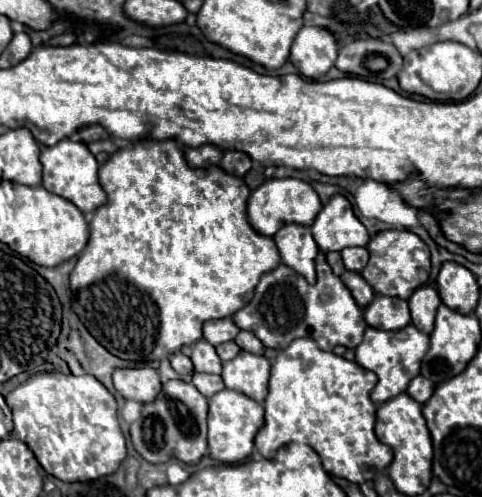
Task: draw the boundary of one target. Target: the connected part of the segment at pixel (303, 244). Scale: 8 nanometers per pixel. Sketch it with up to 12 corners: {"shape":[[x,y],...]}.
{"shape":[[288,223],[274,235],[282,263],[316,283],[318,245],[310,227]]}

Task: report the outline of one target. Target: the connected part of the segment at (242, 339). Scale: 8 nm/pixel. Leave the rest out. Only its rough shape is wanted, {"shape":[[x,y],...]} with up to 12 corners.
{"shape":[[240,331],[234,343],[240,349],[264,353],[264,345],[254,333]]}

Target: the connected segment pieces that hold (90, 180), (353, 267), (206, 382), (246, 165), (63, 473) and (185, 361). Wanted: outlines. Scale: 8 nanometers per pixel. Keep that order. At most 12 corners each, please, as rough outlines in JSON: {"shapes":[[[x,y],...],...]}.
{"shapes":[[[62,139],[42,151],[42,185],[82,213],[104,205],[98,161]],[[348,247],[342,255],[348,271],[360,273],[368,263],[366,247]],[[194,373],[194,385],[204,397],[226,387],[220,375]],[[226,151],[220,167],[242,177],[252,159],[240,151]],[[36,373],[6,401],[20,441],[60,481],[126,457],[94,375]],[[184,353],[170,355],[170,365],[180,377],[192,375],[194,365]]]}

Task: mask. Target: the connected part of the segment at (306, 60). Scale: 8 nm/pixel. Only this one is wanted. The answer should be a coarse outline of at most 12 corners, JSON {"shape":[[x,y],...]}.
{"shape":[[306,25],[294,37],[292,65],[320,79],[338,57],[332,31]]}

